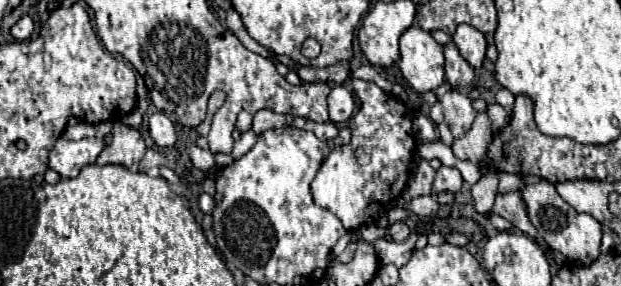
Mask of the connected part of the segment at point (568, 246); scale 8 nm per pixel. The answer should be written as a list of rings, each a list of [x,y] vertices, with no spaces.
[[[539,180],[531,186],[521,186],[523,200],[527,204],[529,220],[537,228],[537,232],[543,236],[543,240],[549,244],[549,248],[561,252],[569,262],[573,264],[593,264],[599,258],[599,246],[601,246],[601,224],[589,216],[589,214],[577,214],[555,190],[555,184],[547,180]]]

